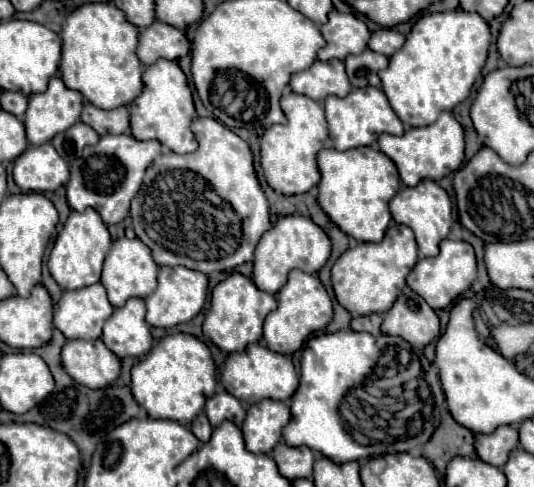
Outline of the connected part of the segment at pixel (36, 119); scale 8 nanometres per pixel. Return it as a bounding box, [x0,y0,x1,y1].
[24,77,82,145]

